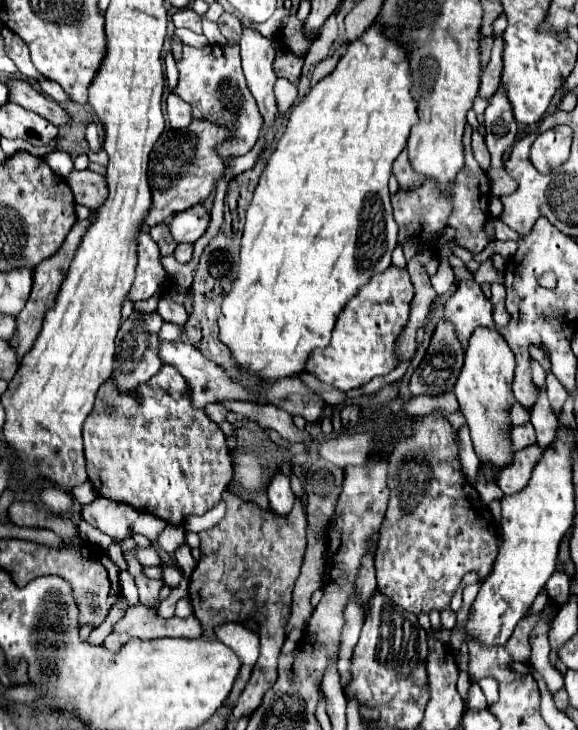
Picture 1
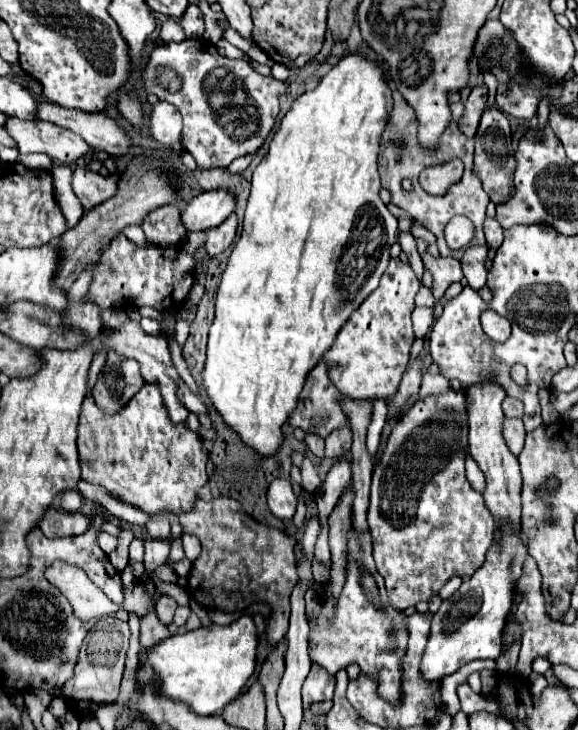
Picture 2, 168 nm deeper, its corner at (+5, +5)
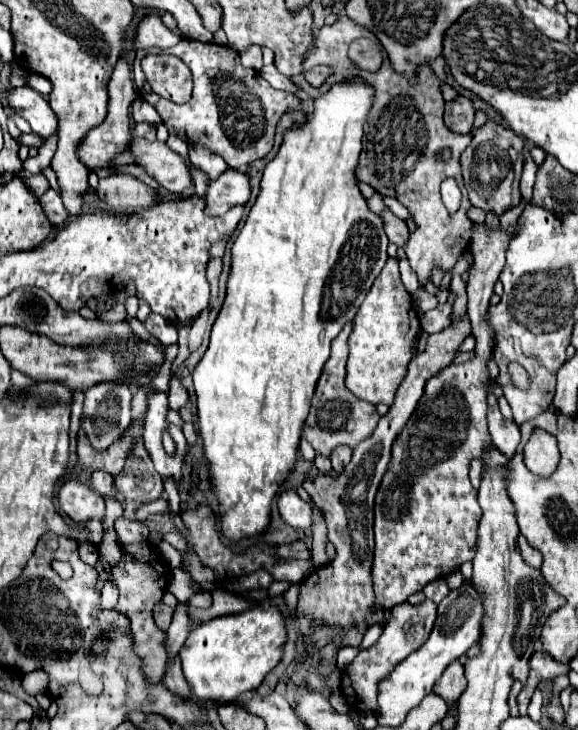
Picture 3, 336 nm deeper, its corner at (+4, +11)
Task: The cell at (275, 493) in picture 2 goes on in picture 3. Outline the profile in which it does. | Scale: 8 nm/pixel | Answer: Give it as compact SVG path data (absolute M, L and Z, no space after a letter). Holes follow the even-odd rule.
M284 491L278 497L278 509L282 519L294 527L294 529L310 529L312 525L312 507L308 503L304 503L296 491Z

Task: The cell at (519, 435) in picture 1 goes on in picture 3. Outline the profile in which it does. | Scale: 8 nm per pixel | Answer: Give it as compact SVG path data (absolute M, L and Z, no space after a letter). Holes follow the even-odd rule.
M490 391L490 399L488 399L488 427L490 427L492 443L496 445L496 449L502 451L502 455L506 455L506 457L514 457L518 443L520 443L520 429L514 421L506 421L502 417L492 391Z

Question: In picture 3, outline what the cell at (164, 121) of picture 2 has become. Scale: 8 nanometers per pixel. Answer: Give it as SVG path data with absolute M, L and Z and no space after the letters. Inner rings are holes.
M136 123L132 135L134 137L144 137L148 141L154 141L156 139L156 127L154 125L148 125L148 123Z

